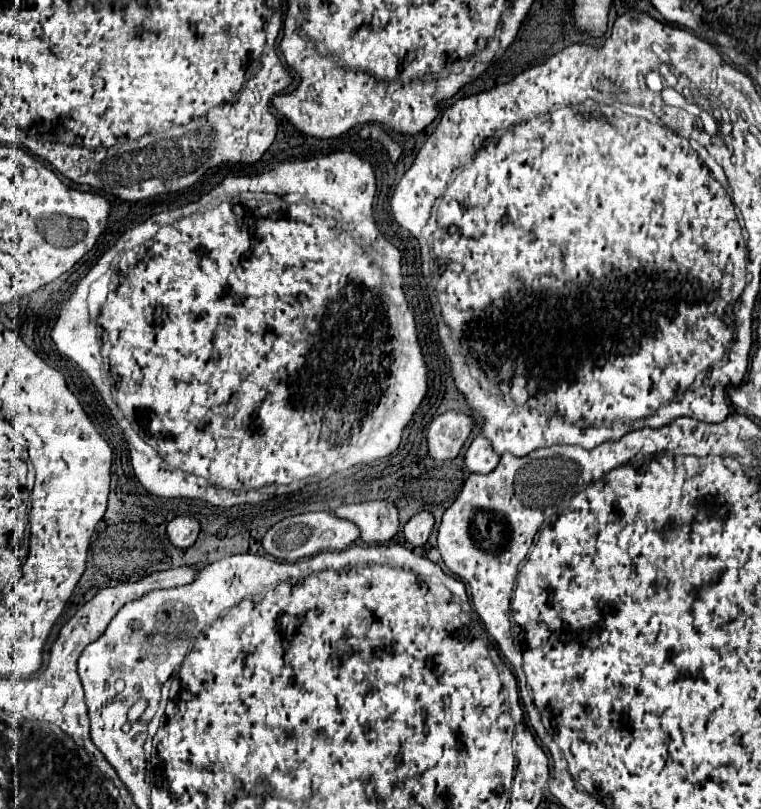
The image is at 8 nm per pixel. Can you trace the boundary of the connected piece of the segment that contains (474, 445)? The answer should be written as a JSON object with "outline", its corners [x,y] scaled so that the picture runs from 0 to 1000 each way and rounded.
{"outline":[[[629,539],[614,554],[611,574],[619,583],[645,583],[656,574],[656,561],[648,559],[645,546],[637,539]]]}

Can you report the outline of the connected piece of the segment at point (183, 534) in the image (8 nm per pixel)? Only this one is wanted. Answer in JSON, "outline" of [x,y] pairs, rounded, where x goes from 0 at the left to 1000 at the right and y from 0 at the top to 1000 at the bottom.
{"outline":[[[233,638],[230,643],[225,643],[225,645],[219,648],[222,670],[225,670],[230,677],[246,680],[248,675],[256,672],[259,660],[261,660],[261,645],[259,645],[256,640]]]}

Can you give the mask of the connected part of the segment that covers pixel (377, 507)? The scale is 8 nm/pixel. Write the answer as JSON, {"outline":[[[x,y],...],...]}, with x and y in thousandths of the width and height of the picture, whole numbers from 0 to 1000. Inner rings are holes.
{"outline":[[[474,621],[474,623],[459,623],[445,625],[435,635],[443,635],[445,640],[453,640],[464,645],[472,653],[472,667],[477,672],[503,672],[511,670],[522,655],[522,628],[511,621]]]}

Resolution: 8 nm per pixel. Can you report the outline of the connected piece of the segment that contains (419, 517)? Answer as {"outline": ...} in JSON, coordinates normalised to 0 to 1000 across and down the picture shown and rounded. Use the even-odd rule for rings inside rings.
{"outline":[[[551,633],[551,635],[545,635],[545,638],[532,648],[530,660],[532,660],[532,665],[535,665],[537,672],[553,677],[553,675],[561,672],[569,650],[572,650],[569,638],[566,638],[564,633]]]}

